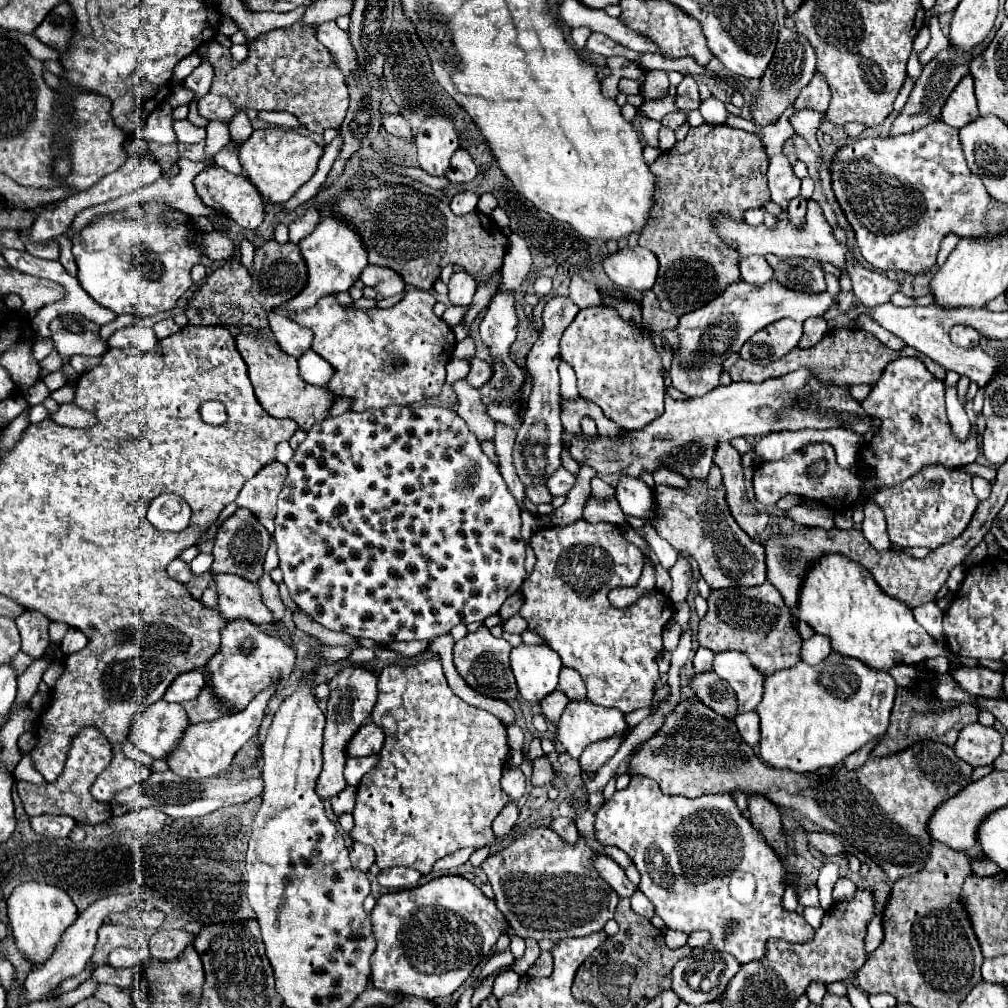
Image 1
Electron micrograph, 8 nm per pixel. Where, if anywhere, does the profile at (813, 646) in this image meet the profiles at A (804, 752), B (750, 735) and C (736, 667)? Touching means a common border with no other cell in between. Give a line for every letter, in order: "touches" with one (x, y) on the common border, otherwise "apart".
A: touches (817, 663)
B: apart
C: apart

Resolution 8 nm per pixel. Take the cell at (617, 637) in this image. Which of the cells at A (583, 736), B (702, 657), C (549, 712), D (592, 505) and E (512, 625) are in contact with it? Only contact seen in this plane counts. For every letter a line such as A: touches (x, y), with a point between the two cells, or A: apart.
A: touches (605, 707)
B: apart
C: apart
D: touches (600, 521)
E: touches (524, 619)

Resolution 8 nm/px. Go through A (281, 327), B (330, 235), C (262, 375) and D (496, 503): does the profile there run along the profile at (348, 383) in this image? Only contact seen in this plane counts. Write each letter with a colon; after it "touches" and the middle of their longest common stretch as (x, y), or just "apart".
A: touches (304, 326)
B: touches (314, 304)
C: touches (330, 392)
D: touches (391, 404)

